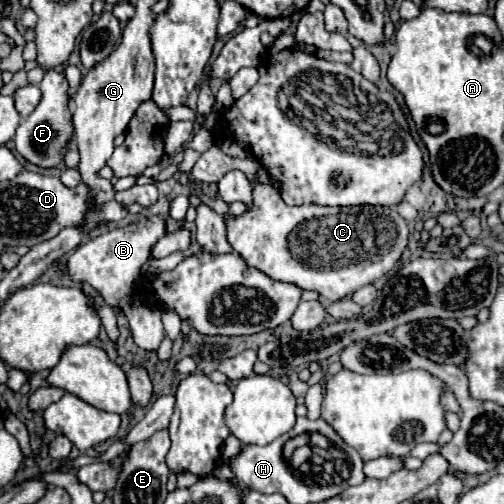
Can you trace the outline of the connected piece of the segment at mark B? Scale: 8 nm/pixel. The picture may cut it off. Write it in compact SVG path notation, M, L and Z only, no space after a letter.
M150 216L146 220L128 224L124 228L114 228L104 234L90 238L88 242L80 244L76 252L66 262L66 276L72 282L86 282L90 284L106 304L112 308L122 308L134 294L134 284L140 272L140 264L150 258L150 246L158 242L166 234L166 222L160 216Z

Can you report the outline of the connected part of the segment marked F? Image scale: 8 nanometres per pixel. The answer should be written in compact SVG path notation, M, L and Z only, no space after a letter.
M48 70L44 74L44 80L40 82L42 90L42 100L36 106L36 110L24 118L16 130L14 142L16 150L32 164L42 166L42 168L52 168L62 164L64 158L64 146L68 138L72 138L72 120L70 120L70 108L68 108L68 82L64 80L64 74L58 70Z

